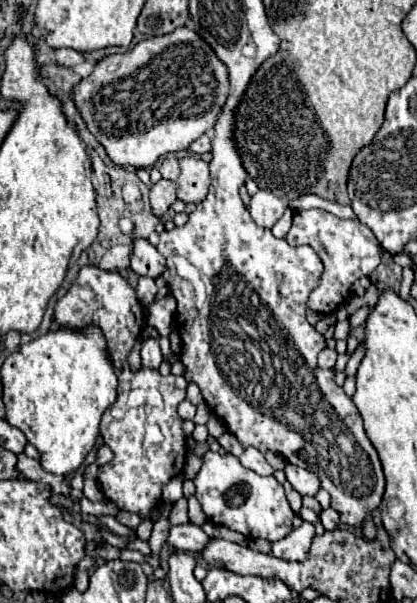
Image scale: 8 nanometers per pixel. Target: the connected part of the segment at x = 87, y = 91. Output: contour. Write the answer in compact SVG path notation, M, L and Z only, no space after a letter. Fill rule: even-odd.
M177 27L169 35L139 41L131 51L107 55L95 63L89 77L73 87L73 103L91 135L103 145L109 159L121 167L153 167L167 153L185 151L197 137L215 125L229 95L229 73L199 33Z

